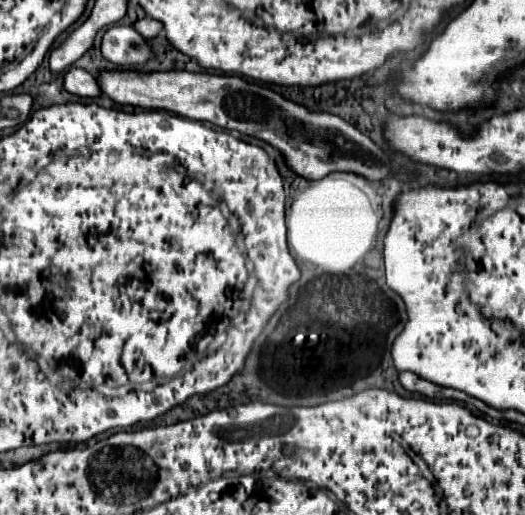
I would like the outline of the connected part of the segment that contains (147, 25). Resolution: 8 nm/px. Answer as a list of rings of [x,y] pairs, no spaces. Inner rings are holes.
[[[145,17],[145,19],[139,19],[139,21],[135,21],[135,31],[139,31],[139,35],[143,35],[145,39],[151,39],[151,37],[155,37],[161,29],[163,29],[163,25],[159,23],[159,21],[155,21],[155,19],[149,19],[149,17]]]

